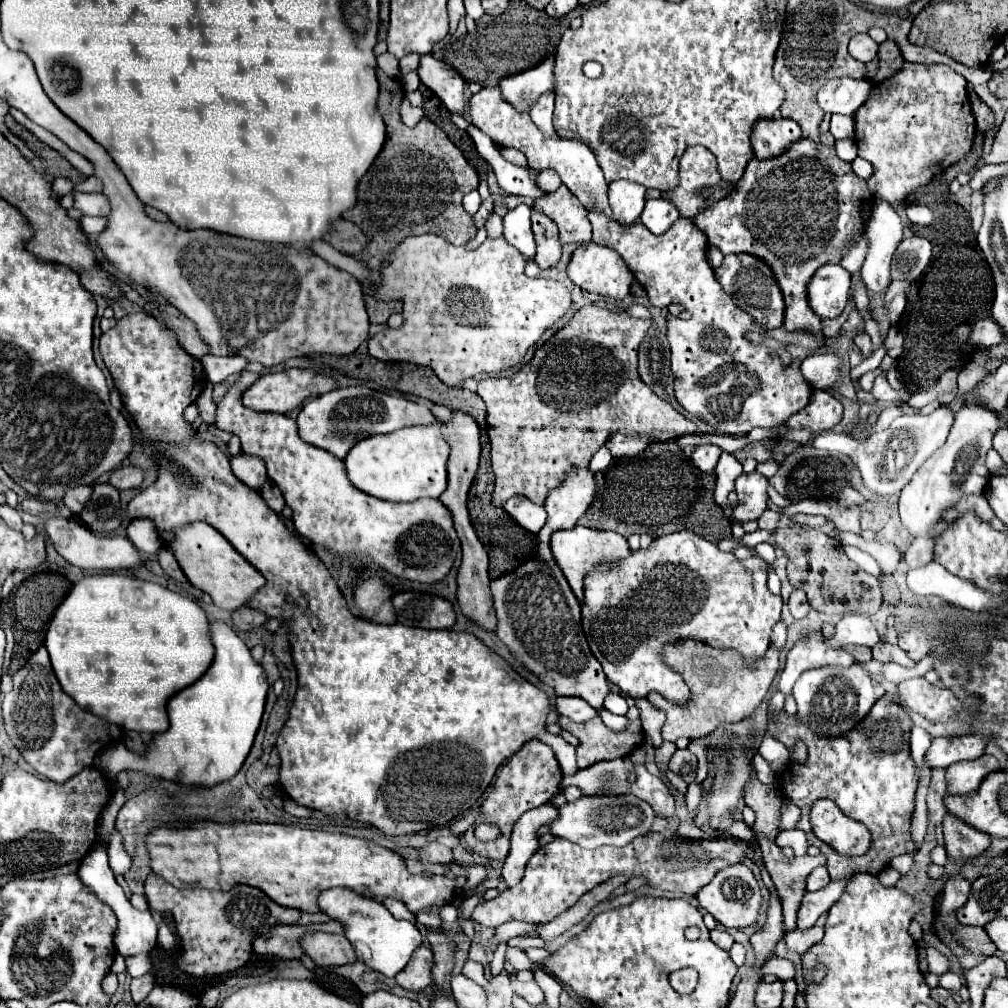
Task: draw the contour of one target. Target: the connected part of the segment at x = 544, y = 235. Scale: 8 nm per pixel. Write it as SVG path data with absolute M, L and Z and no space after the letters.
M531 211L531 225L537 241L537 257L535 261L541 267L553 267L559 263L563 255L563 245L559 243L559 229L555 227L555 221L551 221L547 215Z

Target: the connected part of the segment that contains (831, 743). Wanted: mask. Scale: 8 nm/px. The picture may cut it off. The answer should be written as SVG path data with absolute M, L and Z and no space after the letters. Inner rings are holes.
M895 699L877 701L869 715L845 737L817 737L815 733L807 731L795 715L787 717L785 713L779 715L775 725L769 725L769 731L791 749L797 739L805 741L809 759L805 765L797 765L789 761L785 771L781 773L781 789L787 799L801 807L801 821L797 829L807 833L809 845L819 847L819 851L827 857L827 869L831 879L841 879L849 871L867 871L877 875L881 869L889 865L889 859L903 853L915 853L915 845L909 837L911 833L911 815L915 809L915 765L909 755L909 729L911 719L903 711L903 707ZM831 799L847 817L863 823L871 833L871 847L861 857L845 857L835 855L835 849L825 845L821 839L815 837L809 823L809 813L815 801Z

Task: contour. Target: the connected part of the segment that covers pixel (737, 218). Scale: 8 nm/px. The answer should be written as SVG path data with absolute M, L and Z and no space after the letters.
M801 139L791 149L787 149L777 159L759 161L751 159L743 177L737 181L735 189L721 201L715 201L701 213L693 217L695 225L707 235L709 245L717 247L723 255L729 253L751 253L767 261L773 269L779 287L785 297L785 327L787 331L805 329L815 335L821 335L821 319L811 311L807 303L807 283L811 275L827 263L839 263L843 253L857 241L871 217L873 193L867 187L867 181L857 177L851 169L851 163L837 157L833 145L815 143L813 139Z

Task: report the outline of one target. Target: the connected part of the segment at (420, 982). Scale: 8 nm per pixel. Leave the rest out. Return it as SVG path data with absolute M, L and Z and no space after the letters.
M421 945L415 951L409 965L399 975L395 975L395 981L407 991L423 991L425 987L433 985L431 969L433 969L433 951Z

